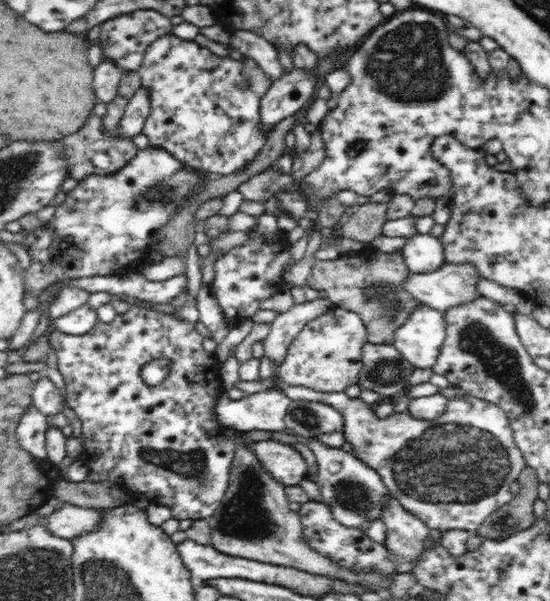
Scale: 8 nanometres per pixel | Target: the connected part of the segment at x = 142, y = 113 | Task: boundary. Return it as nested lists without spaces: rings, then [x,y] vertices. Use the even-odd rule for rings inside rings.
[[[140,87],[125,105],[125,111],[119,121],[119,137],[131,139],[140,135],[148,114],[150,113],[149,95],[145,87]]]

